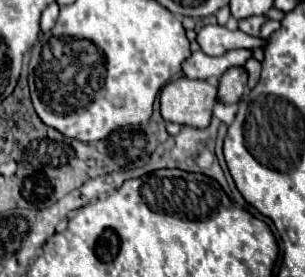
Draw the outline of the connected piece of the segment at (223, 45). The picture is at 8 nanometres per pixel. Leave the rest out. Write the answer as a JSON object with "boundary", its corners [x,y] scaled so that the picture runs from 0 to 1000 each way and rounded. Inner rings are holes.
{"boundary":[[[679,90],[646,119],[646,155],[659,184],[679,199],[731,199],[738,184],[790,177],[790,170],[869,177],[875,141],[823,134],[803,126],[797,112],[751,112],[744,97],[725,90]]]}

